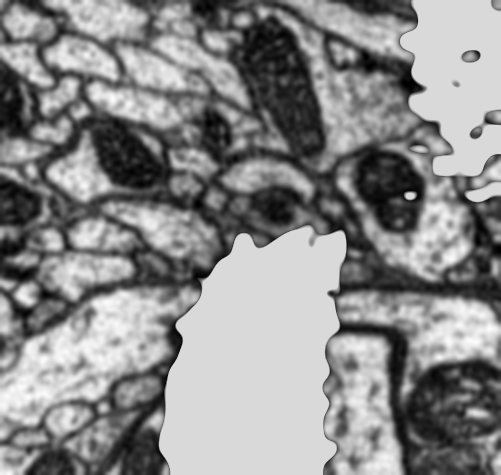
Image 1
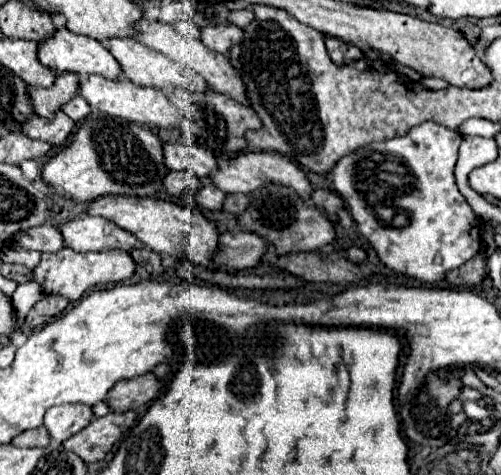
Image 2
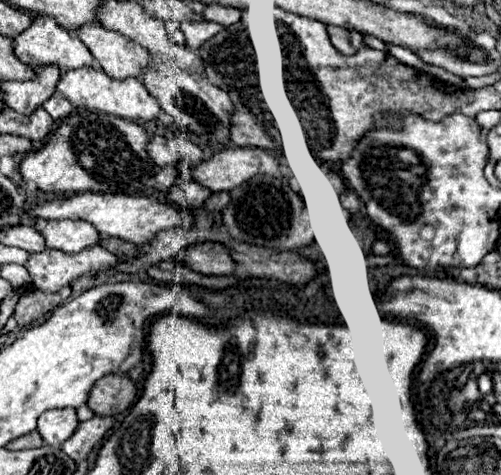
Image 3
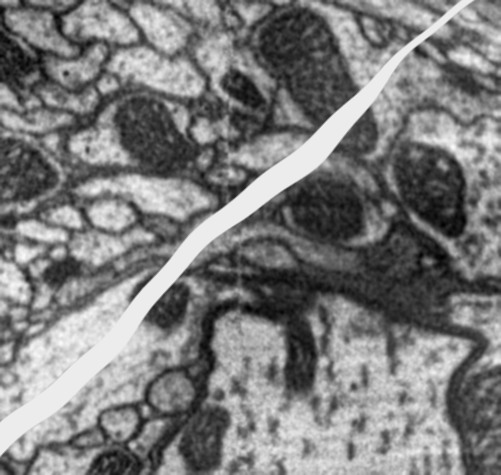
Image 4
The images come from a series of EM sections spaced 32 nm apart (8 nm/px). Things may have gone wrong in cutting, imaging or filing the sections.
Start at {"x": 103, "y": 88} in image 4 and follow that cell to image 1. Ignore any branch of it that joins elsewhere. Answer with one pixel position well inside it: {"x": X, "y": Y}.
{"x": 80, "y": 112}

